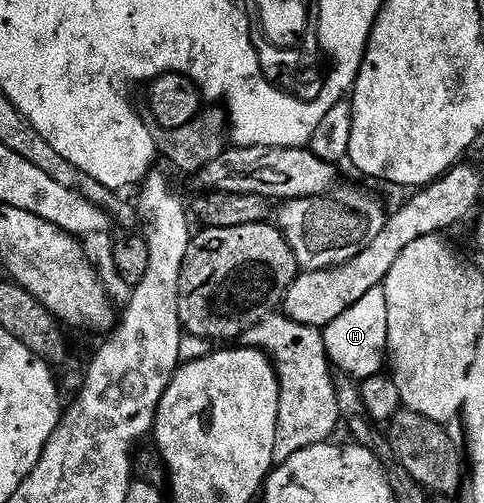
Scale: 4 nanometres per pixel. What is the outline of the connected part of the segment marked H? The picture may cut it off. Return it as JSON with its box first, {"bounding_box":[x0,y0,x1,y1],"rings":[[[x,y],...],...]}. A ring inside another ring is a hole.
{"bounding_box":[323,287,387,382],"rings":[[[384,287],[371,290],[355,302],[335,322],[331,322],[323,329],[325,338],[325,355],[329,357],[330,365],[338,373],[346,372],[354,376],[357,382],[364,382],[373,376],[382,375],[383,368],[387,364],[387,298]]]}

